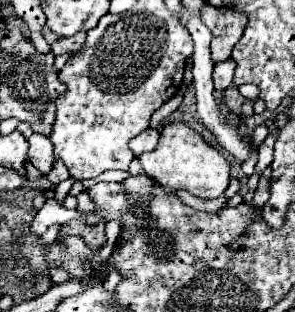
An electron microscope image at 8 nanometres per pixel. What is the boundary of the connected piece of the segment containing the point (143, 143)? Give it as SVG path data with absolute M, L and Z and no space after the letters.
M146 128L142 134L138 134L136 138L132 138L130 140L130 148L132 148L132 152L136 154L136 156L140 156L142 152L150 152L150 150L154 150L156 148L156 144L158 144L158 130L156 128Z

